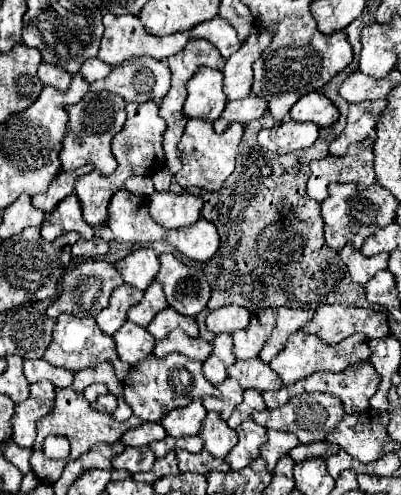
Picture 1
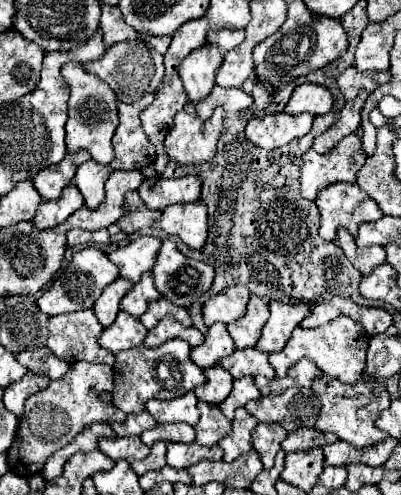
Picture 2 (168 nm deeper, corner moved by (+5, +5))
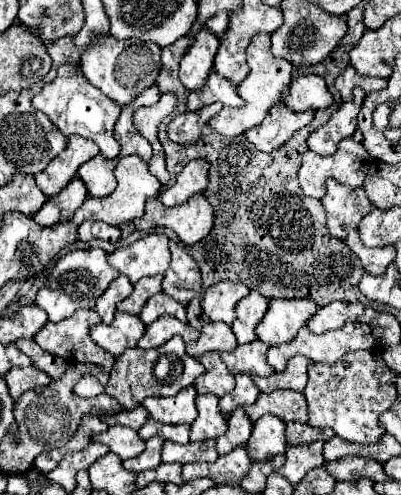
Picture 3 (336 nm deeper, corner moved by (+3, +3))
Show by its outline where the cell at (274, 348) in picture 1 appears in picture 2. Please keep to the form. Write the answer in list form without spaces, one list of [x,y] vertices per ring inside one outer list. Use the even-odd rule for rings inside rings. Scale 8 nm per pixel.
[[[270,301],[270,319],[266,321],[262,335],[256,343],[256,349],[264,353],[280,351],[292,337],[292,331],[300,325],[304,317],[308,317],[310,305],[308,303],[282,303]]]

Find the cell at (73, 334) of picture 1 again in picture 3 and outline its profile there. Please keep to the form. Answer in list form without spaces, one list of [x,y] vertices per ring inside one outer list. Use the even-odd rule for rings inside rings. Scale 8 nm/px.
[[[82,309],[82,311],[76,311],[72,317],[68,319],[62,319],[58,323],[52,323],[48,321],[46,327],[42,327],[42,331],[38,335],[34,335],[34,341],[48,353],[54,353],[62,359],[68,359],[70,363],[94,363],[98,365],[104,373],[110,373],[112,371],[112,365],[114,365],[114,357],[104,351],[102,347],[96,347],[96,343],[90,339],[90,327],[92,325],[98,325],[102,319],[100,315],[96,315],[96,311],[92,309]]]

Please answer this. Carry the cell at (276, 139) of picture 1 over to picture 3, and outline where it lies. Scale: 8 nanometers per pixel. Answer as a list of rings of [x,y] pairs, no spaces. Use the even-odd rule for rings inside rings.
[[[284,103],[274,107],[274,111],[268,111],[266,119],[248,129],[244,135],[250,143],[254,143],[260,151],[270,153],[284,145],[298,129],[306,127],[314,119],[314,111],[302,111],[294,113]]]

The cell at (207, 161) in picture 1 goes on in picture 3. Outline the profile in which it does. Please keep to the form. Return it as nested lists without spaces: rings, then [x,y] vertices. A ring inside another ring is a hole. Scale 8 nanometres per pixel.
[[[212,103],[208,107],[202,107],[200,111],[192,113],[186,111],[178,117],[174,117],[174,121],[168,125],[168,137],[178,143],[178,145],[192,145],[202,137],[202,127],[214,117],[218,115],[222,109],[222,103]]]

